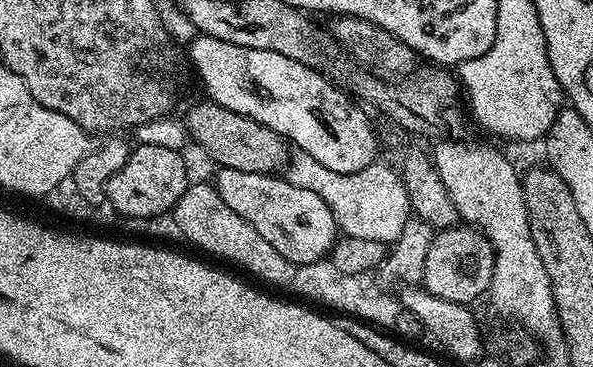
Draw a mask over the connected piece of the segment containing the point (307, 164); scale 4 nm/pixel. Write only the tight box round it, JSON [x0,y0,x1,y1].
[285,149,408,245]

